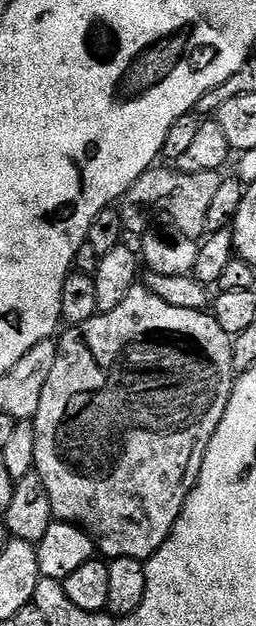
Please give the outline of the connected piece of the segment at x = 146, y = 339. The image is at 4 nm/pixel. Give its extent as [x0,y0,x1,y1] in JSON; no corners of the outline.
[33,287,237,562]

